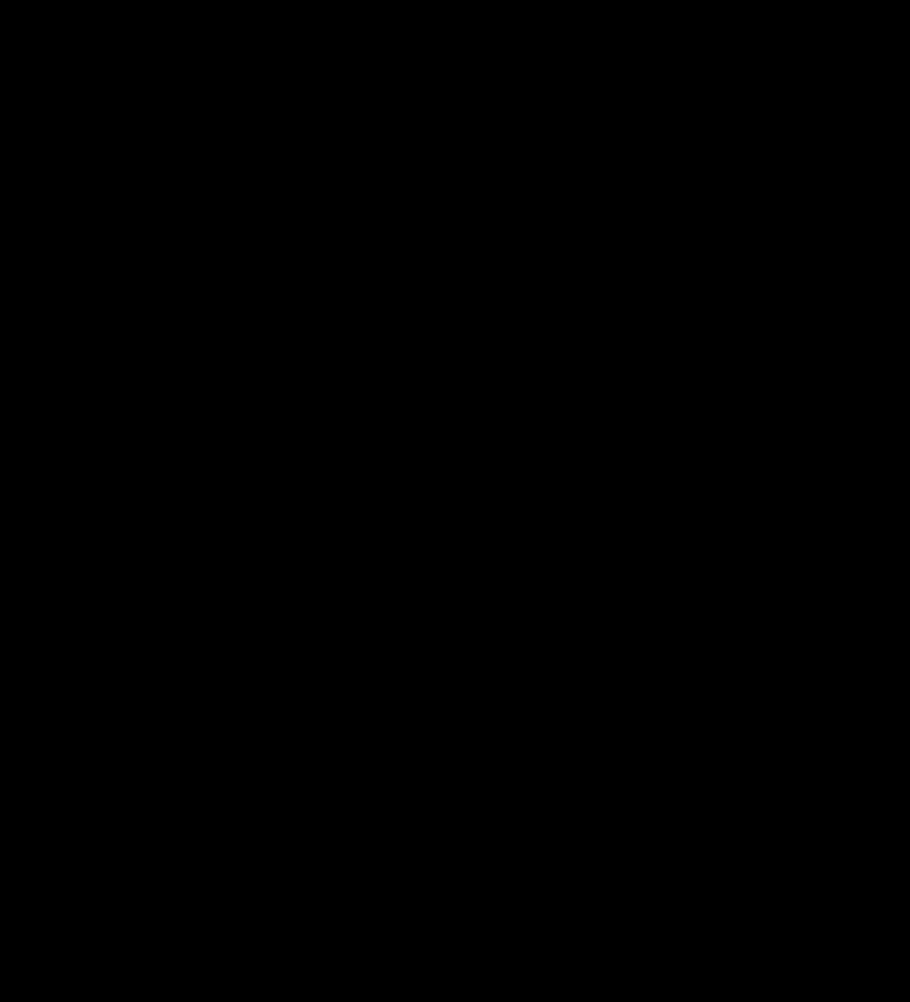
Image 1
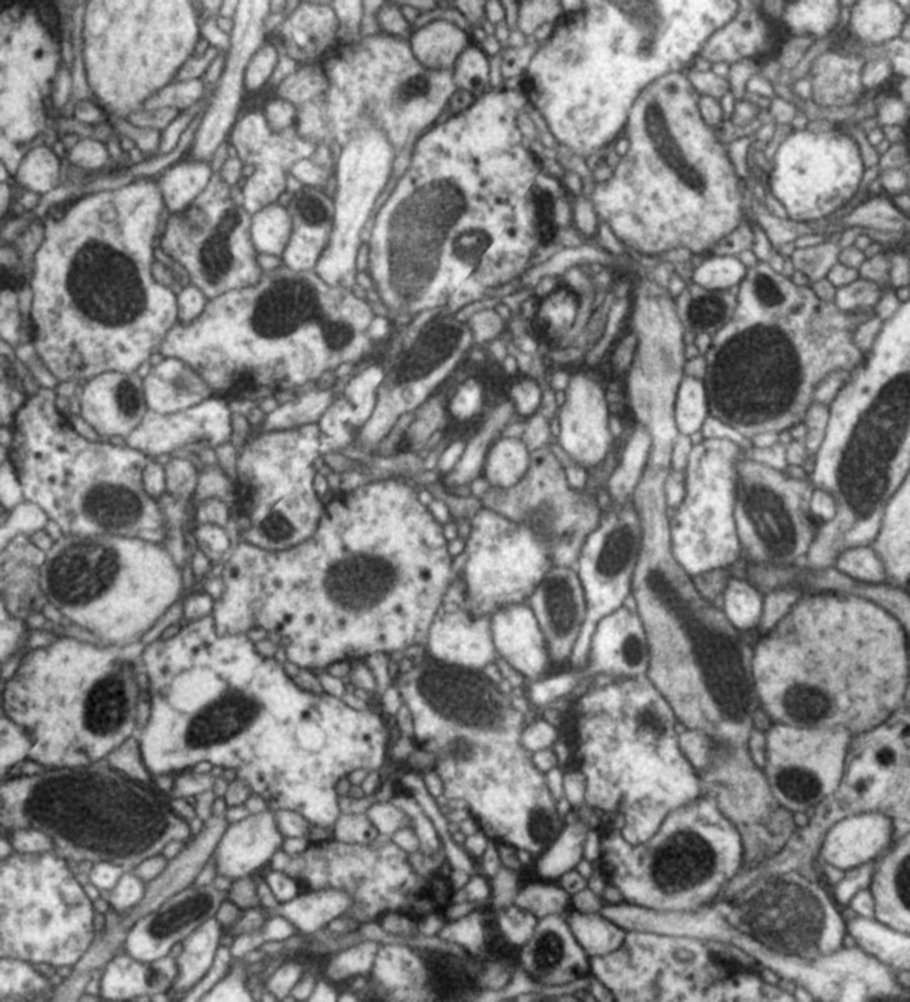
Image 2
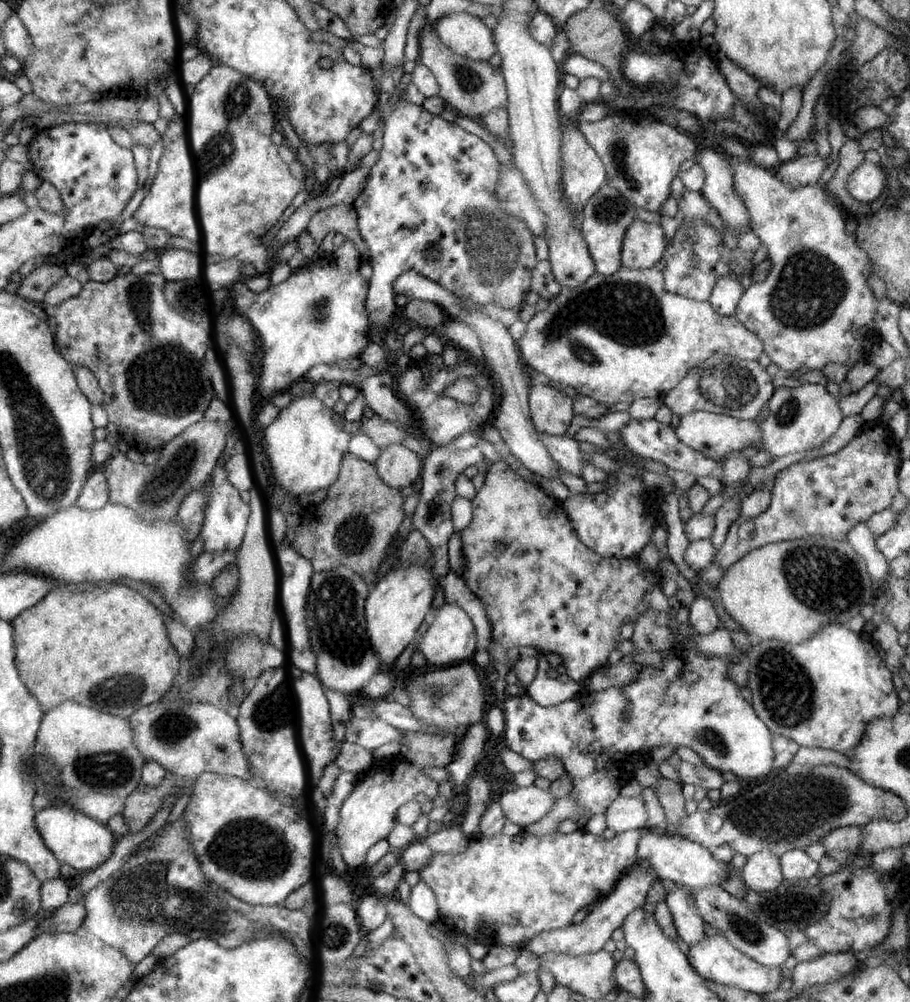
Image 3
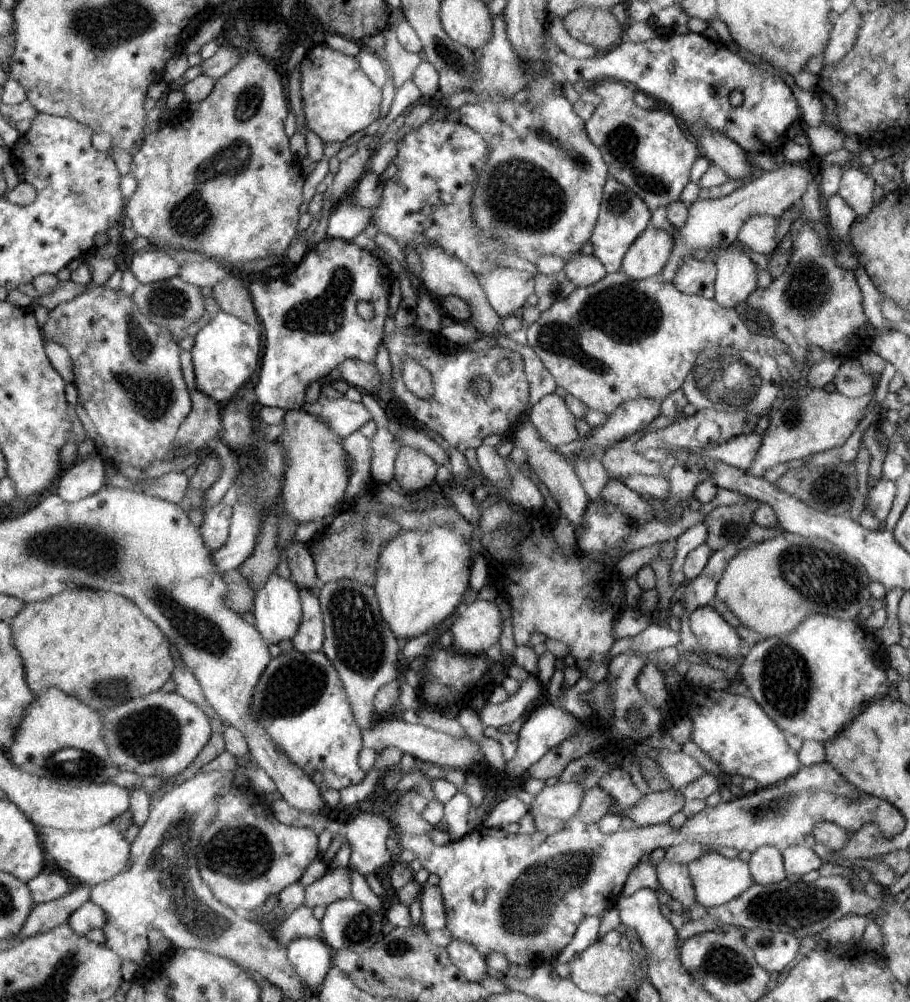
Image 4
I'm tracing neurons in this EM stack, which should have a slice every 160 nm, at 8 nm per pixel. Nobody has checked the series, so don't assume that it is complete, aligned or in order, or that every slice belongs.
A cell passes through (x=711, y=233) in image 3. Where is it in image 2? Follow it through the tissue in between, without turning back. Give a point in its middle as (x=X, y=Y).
(x=220, y=260)

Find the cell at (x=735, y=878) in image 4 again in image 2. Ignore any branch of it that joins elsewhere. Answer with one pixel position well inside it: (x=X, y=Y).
(x=245, y=847)

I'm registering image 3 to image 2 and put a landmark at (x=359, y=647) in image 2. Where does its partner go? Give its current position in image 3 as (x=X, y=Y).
(x=537, y=642)

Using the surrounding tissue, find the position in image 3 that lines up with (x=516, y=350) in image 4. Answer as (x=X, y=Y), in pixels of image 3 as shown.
(x=510, y=351)

